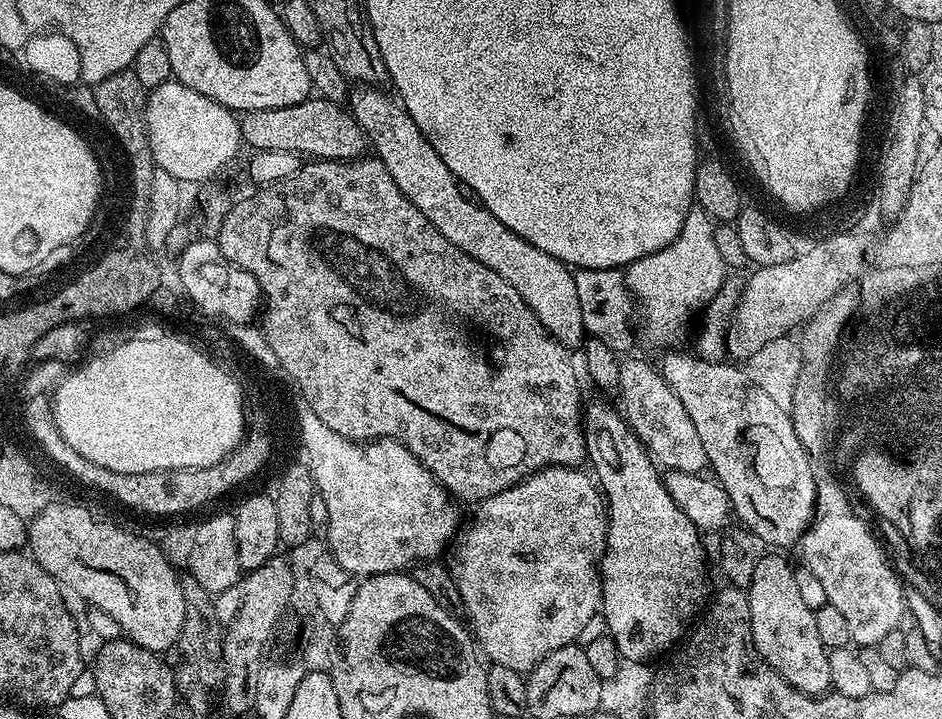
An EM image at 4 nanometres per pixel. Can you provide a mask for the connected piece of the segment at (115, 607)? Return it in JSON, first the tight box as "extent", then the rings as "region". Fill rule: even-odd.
{"extent":[27,503,186,654],"region":[[[45,503],[28,525],[27,551],[67,591],[83,594],[107,608],[135,636],[140,647],[157,654],[167,653],[167,648],[176,648],[182,630],[182,618],[186,618],[186,598],[180,582],[172,578],[167,564],[156,556],[152,548],[133,539],[133,536],[125,535],[125,531],[113,531],[112,527],[103,526],[100,518],[92,517],[80,504]]]}

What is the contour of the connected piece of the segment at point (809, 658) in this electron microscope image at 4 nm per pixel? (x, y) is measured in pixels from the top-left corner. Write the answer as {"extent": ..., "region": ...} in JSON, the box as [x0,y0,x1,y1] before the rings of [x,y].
{"extent":[746,555,832,694],"region":[[[761,555],[754,566],[754,578],[746,589],[752,641],[766,663],[801,692],[824,694],[832,688],[829,649],[818,638],[818,622],[813,608],[806,606],[794,582],[796,568],[788,565],[787,555]]]}

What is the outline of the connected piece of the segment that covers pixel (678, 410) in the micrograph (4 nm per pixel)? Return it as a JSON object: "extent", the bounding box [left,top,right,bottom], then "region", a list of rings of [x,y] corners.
{"extent":[617,357,708,475],"region":[[[630,357],[621,361],[617,380],[622,400],[620,408],[625,420],[663,469],[695,475],[701,473],[708,464],[705,447],[681,400],[653,365],[651,367],[638,358]]]}

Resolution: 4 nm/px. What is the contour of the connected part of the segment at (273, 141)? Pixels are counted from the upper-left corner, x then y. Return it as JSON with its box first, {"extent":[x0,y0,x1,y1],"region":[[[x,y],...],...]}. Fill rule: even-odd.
{"extent":[239,98,366,160],"region":[[[309,98],[294,106],[245,112],[239,117],[240,139],[252,150],[295,152],[312,160],[359,160],[365,155],[366,137],[347,107],[334,101]]]}

